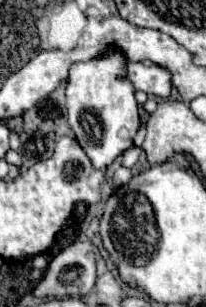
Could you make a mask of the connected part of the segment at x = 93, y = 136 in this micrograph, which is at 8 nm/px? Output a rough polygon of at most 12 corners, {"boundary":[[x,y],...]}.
{"boundary":[[121,49],[75,63],[69,125],[97,169],[141,125]]}

